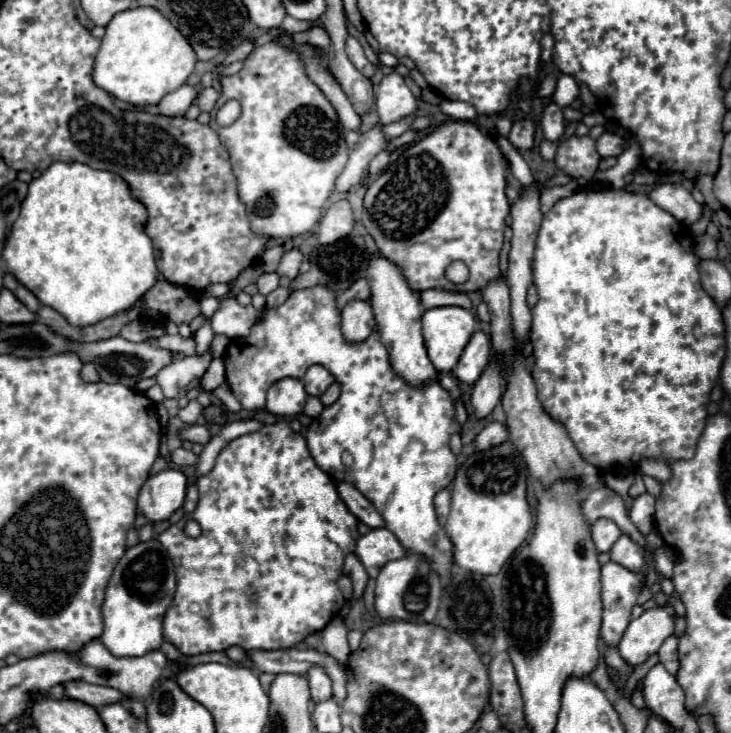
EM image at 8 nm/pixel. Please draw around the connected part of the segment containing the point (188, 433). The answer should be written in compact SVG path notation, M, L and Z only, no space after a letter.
M192 424L192 426L184 428L184 430L180 430L178 434L180 434L180 438L182 438L182 440L200 442L200 444L208 444L208 442L210 442L210 438L212 438L212 434L210 434L208 426L198 426L198 424Z

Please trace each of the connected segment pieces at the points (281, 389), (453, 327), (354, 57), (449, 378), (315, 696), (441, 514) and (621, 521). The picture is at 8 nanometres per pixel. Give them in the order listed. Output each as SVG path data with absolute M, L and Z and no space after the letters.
M284 378L268 390L266 412L274 414L274 416L296 416L304 410L306 398L308 398L308 394L300 380Z
M458 306L430 308L422 316L424 346L430 362L438 372L450 372L470 336L476 332L476 318L472 312Z
M348 36L346 38L346 54L348 54L348 58L350 58L350 62L356 66L356 70L360 70L364 76L374 76L374 66L366 60L366 56L364 56L364 50L362 50L362 46L360 46L360 42L354 38L354 36Z
M440 374L440 376L438 376L438 382L440 382L440 386L442 386L444 390L450 392L452 398L458 398L458 396L460 396L458 382L456 382L456 378L454 378L452 374Z
M314 666L308 670L308 682L310 682L310 698L316 704L332 698L332 682L328 674L324 674L322 666Z
M448 488L440 490L434 496L434 508L436 508L436 516L438 516L440 526L444 526L446 518L448 518L448 512L450 512L450 490Z
M598 486L594 488L588 498L584 500L582 504L582 510L584 510L584 516L588 518L588 522L596 522L598 518L608 518L608 520L614 520L618 524L618 528L628 534L636 544L648 548L648 542L646 538L636 530L636 526L630 522L628 518L628 510L626 510L626 504L622 500L620 494L616 494L614 490L610 488L604 488L604 486Z

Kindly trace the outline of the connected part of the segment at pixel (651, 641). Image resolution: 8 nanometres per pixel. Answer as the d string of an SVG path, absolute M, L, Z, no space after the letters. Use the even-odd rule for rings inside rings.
M656 606L646 610L640 618L632 620L618 644L620 656L630 664L638 666L656 654L662 642L674 632L674 608Z

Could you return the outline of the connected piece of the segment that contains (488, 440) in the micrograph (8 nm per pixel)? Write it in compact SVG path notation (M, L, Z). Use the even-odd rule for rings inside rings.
M488 422L474 438L474 448L476 452L482 452L482 450L488 450L492 446L498 446L502 444L504 440L508 438L508 432L506 432L506 426L500 424L500 422Z

